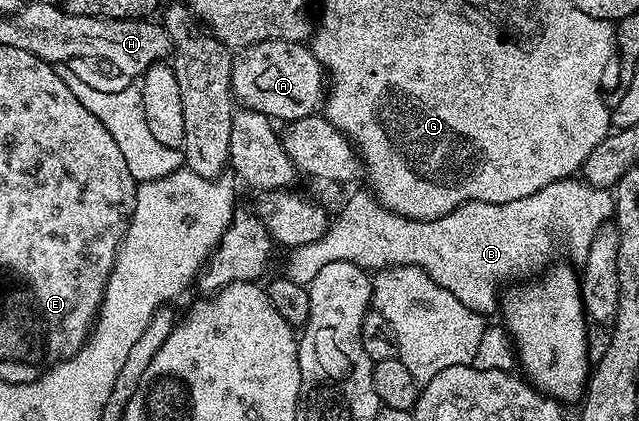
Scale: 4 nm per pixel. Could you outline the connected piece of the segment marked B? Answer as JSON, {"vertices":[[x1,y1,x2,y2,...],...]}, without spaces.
{"vertices":[[579,178,558,180,545,186,529,198,517,202,490,204,470,200,457,210,445,214,436,220,410,220,393,209,387,208,366,191,355,192,347,200,347,205,339,212,339,217,330,221,323,237,312,244,302,244,299,248,290,249,285,274,293,282,308,285,317,274,317,270,329,266,329,262,353,262,359,268,383,270,396,266,412,266,421,269,430,276,439,287,449,290,458,300,472,308,474,312,488,314,496,311,500,299,499,283,510,276,523,276,534,268,542,269,548,263,551,251,555,248,555,239,563,244,578,258,589,254,589,246,603,224,612,219,615,201,612,193,606,188,595,188]]}

